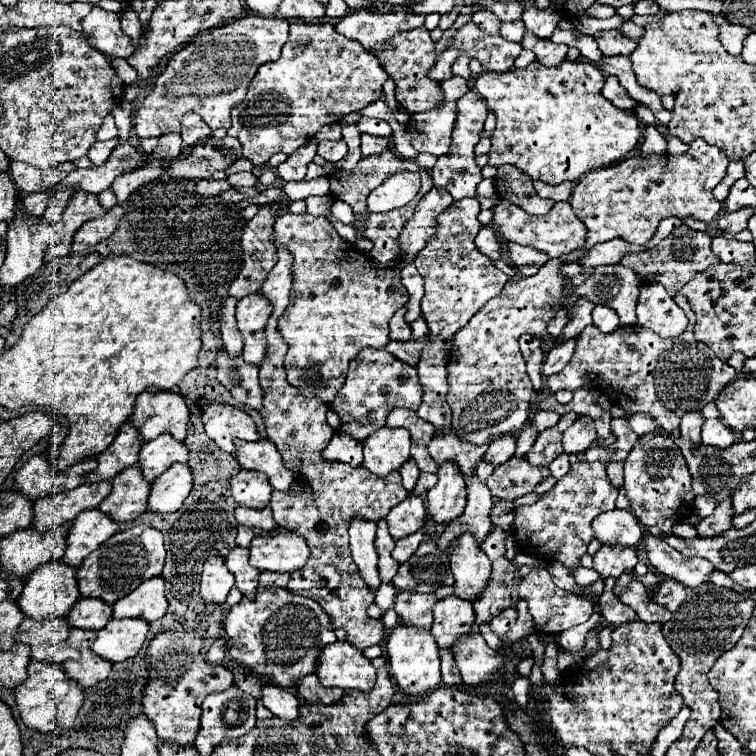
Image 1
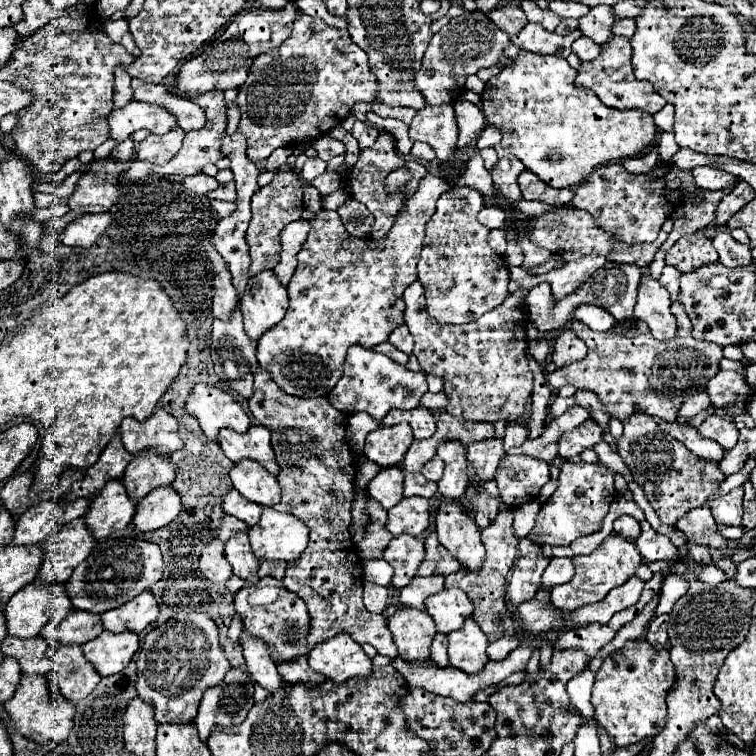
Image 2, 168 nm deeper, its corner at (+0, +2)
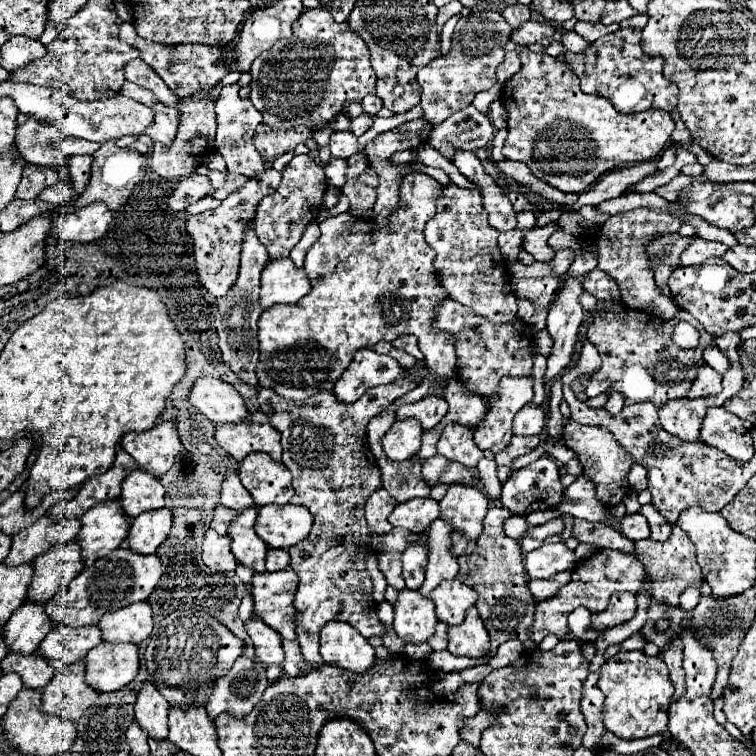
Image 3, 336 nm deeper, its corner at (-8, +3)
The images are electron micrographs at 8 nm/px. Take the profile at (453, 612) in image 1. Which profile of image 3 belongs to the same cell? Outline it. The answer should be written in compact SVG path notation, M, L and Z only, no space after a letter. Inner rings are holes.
M460 580L442 582L430 594L430 600L436 604L438 618L450 626L464 622L466 610L474 606L476 598L478 598L476 590L472 590Z

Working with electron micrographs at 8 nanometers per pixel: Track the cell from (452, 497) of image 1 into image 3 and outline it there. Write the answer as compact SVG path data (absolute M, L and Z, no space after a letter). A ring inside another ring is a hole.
M450 422L444 428L436 448L438 448L438 454L450 460L456 460L468 468L476 466L478 460L482 458L482 450L474 444L472 430L462 424L454 424L454 422Z

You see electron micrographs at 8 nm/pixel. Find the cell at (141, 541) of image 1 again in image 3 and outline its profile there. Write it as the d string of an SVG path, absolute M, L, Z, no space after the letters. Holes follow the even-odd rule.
M116 548L108 556L100 558L94 566L84 568L80 576L76 576L70 586L66 588L66 604L52 604L52 600L44 606L46 614L54 620L56 626L90 626L96 624L102 614L110 610L120 610L124 606L130 606L134 602L148 600L152 590L156 588L158 580L162 576L162 562L156 554L142 556L134 554L126 548Z

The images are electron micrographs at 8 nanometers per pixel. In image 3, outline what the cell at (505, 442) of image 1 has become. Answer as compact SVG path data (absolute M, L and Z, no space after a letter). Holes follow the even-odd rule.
M526 404L514 418L514 434L532 436L544 430L544 408L538 404Z

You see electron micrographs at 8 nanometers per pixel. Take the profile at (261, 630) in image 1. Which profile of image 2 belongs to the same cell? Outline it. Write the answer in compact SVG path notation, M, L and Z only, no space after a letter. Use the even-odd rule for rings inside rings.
M264 577L258 581L258 585L240 589L234 595L234 609L242 617L244 631L250 633L252 637L262 639L274 661L284 663L290 659L298 659L300 655L308 655L310 651L306 643L306 637L310 633L308 607L300 597L286 591L282 587L282 581L276 581L274 577Z

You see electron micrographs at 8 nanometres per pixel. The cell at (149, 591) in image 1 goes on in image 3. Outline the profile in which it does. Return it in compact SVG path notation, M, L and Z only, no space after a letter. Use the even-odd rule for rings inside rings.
M136 602L122 610L104 614L98 622L102 640L110 644L132 642L140 644L152 634L152 608L148 602Z

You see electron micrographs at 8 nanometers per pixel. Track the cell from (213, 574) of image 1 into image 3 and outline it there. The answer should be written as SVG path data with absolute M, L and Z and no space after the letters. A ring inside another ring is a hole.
M208 528L202 544L202 560L210 570L218 570L218 572L234 570L238 562L230 552L230 536L222 536L216 530Z

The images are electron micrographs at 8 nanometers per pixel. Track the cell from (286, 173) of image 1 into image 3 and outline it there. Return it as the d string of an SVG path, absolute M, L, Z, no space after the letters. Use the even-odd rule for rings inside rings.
M268 168L264 172L257 173L254 178L250 178L246 186L242 186L242 190L236 190L226 200L222 200L218 208L186 218L184 228L192 238L192 254L198 270L198 280L212 296L224 296L234 286L238 278L240 250L242 250L246 222L254 218L258 202L278 188L280 178L282 178L280 172L276 172L274 168Z

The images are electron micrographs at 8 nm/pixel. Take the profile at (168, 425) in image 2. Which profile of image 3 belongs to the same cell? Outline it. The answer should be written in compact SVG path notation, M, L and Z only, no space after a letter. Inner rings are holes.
M160 422L146 432L128 432L120 440L122 450L126 450L138 464L138 468L160 478L174 464L174 458L182 450L176 428L170 422Z

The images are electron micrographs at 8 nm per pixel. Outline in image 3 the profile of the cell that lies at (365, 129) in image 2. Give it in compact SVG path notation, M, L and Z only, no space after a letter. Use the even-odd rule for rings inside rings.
M360 114L358 118L352 118L352 122L350 122L350 132L352 132L354 136L362 136L362 134L372 126L372 122L374 122L374 118L372 118L370 114Z

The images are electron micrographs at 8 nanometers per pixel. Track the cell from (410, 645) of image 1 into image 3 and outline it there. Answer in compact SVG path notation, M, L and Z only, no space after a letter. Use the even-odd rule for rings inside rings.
M410 588L398 592L398 600L394 602L394 630L404 642L426 642L434 634L436 622L436 608L430 598Z

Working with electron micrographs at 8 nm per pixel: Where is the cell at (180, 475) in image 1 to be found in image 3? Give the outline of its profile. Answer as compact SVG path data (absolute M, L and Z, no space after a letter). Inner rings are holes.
M168 508L140 514L140 518L132 520L132 526L128 530L128 548L136 554L154 554L170 534L170 526L172 516Z

